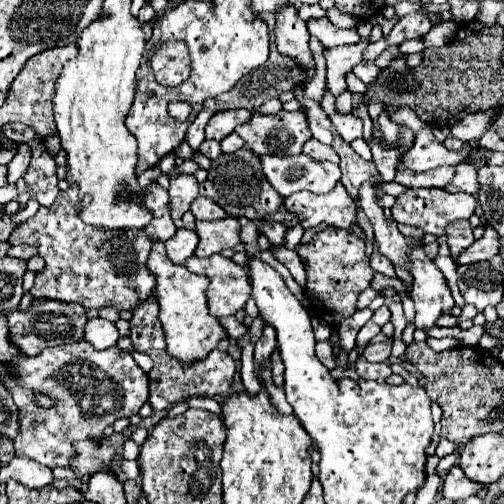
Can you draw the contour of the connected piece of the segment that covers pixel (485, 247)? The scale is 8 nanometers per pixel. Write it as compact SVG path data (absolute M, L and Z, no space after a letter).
M486 227L484 235L482 235L478 241L474 241L474 245L470 245L470 247L462 253L462 257L458 257L456 265L492 259L494 255L500 255L500 235L498 235L492 227Z

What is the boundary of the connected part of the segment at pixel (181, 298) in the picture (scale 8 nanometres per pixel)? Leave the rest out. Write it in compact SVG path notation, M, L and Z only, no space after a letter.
M162 243L152 245L148 267L158 279L156 283L156 293L160 303L158 319L162 321L162 327L166 331L168 353L184 363L192 363L206 357L222 339L228 337L228 331L222 327L218 317L208 313L208 297L206 297L206 289L210 285L208 277L192 273L182 265L170 263Z

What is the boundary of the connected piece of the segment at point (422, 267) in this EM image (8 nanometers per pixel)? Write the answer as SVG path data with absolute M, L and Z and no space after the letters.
M422 247L414 249L412 261L410 273L414 277L414 287L410 297L416 303L414 325L416 329L430 329L436 327L438 319L450 313L456 303L444 273L426 257L426 253L422 253Z

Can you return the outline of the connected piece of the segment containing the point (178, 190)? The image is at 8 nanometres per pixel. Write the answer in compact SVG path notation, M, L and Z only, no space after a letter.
M186 173L172 175L168 193L170 193L168 207L170 207L172 219L178 221L190 209L190 203L198 197L198 181L194 179L194 175L186 175Z

